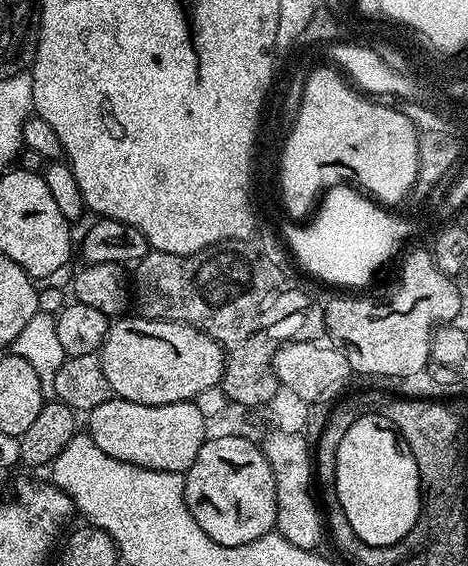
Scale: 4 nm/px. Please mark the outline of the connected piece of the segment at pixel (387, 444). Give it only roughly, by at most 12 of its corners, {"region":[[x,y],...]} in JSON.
{"region":[[384,415],[336,456],[354,535],[401,544],[420,513],[414,455]]}

